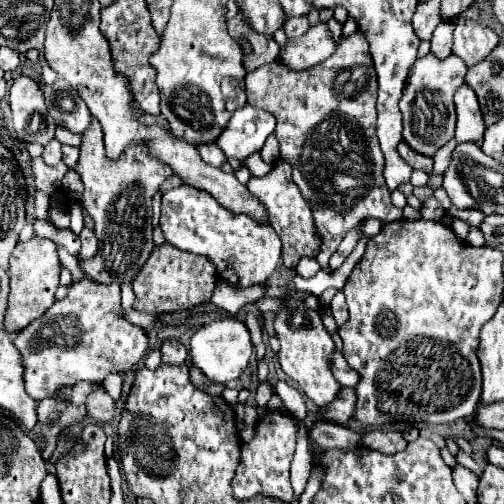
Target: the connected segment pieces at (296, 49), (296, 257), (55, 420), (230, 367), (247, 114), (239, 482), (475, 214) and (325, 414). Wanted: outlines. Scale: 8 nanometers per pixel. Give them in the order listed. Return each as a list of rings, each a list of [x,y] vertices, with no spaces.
[[[318,21],[314,27],[310,27],[306,35],[288,41],[280,57],[284,65],[288,65],[292,71],[302,71],[328,59],[332,51],[336,51],[336,41],[332,37],[332,31],[324,21]]]
[[[278,159],[272,171],[264,177],[250,177],[248,191],[264,203],[268,211],[268,221],[282,239],[282,263],[288,269],[294,269],[302,257],[316,257],[320,253],[320,239],[316,235],[316,223],[312,219],[312,207],[300,195],[300,189],[292,181],[292,165]]]
[[[102,381],[96,383],[76,383],[76,387],[64,387],[56,399],[42,399],[38,403],[38,423],[42,429],[42,437],[46,439],[46,447],[42,449],[42,457],[48,461],[58,437],[72,425],[78,425],[86,419],[86,397],[94,391],[106,391]]]
[[[216,319],[204,327],[200,327],[190,339],[190,357],[196,367],[204,371],[204,375],[214,381],[226,385],[232,379],[238,379],[250,363],[254,345],[248,327],[236,319]]]
[[[246,105],[232,115],[228,127],[222,131],[216,145],[226,153],[228,159],[236,157],[242,161],[250,153],[262,149],[274,127],[276,121],[272,113]]]
[[[266,413],[256,423],[256,435],[250,443],[242,445],[242,459],[232,479],[234,497],[246,501],[254,495],[268,495],[276,499],[290,499],[292,501],[292,485],[290,485],[290,461],[296,447],[296,427],[292,417],[280,413]]]
[[[452,209],[452,215],[454,217],[460,217],[462,221],[466,221],[468,225],[480,225],[482,219],[484,219],[484,213],[482,211],[476,211],[476,209],[466,209],[466,211],[460,211],[460,209]]]
[[[342,387],[340,395],[322,411],[322,419],[342,425],[348,423],[354,413],[356,413],[356,391]]]

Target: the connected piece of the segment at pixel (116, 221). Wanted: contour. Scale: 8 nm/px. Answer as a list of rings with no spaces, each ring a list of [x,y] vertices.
[[[96,119],[84,131],[80,159],[72,169],[84,181],[82,203],[94,219],[94,233],[98,237],[98,253],[82,263],[82,271],[98,283],[132,283],[154,249],[152,197],[158,193],[160,183],[172,175],[172,169],[150,157],[144,145],[128,147],[118,161],[110,161],[106,157],[100,123]]]

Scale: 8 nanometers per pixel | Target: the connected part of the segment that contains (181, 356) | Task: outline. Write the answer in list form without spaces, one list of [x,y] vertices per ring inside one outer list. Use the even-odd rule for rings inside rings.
[[[166,339],[160,351],[162,351],[162,361],[170,365],[180,365],[180,363],[186,363],[188,359],[188,349],[180,341]]]

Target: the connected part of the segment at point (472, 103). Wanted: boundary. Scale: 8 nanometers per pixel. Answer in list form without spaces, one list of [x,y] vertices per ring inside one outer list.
[[[462,85],[454,95],[454,103],[456,103],[456,113],[458,113],[456,141],[458,143],[480,141],[486,131],[486,125],[484,125],[484,117],[480,111],[476,93],[468,85]]]

